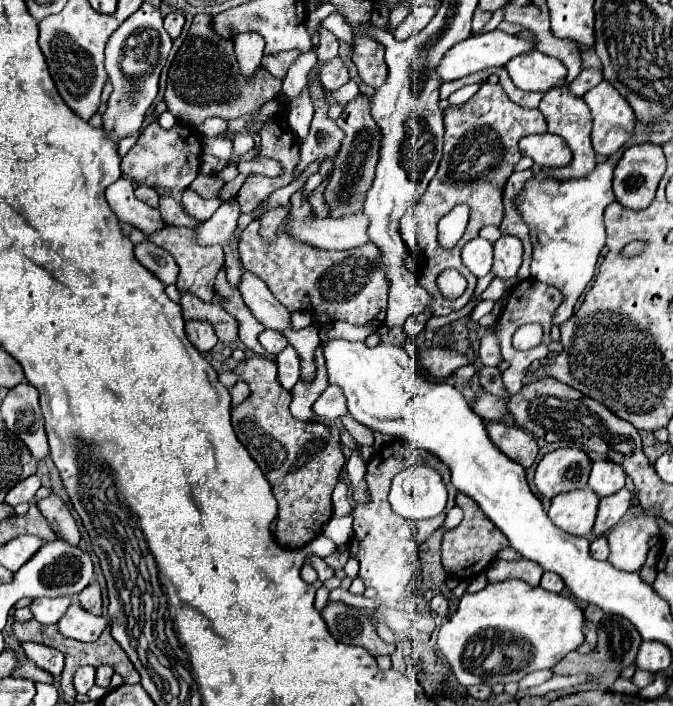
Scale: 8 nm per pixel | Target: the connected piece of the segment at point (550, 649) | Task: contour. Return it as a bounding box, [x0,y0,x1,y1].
[438,580,584,686]

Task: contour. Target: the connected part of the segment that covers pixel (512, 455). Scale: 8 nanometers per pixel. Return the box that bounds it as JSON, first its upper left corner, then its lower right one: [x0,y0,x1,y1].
[486,422,538,468]

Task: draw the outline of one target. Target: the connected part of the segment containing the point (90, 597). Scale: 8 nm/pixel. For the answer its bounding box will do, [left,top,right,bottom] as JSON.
[78,580,102,616]

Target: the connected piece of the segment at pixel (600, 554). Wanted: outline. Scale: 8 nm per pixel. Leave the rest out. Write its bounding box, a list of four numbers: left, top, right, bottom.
[590,536,608,560]

